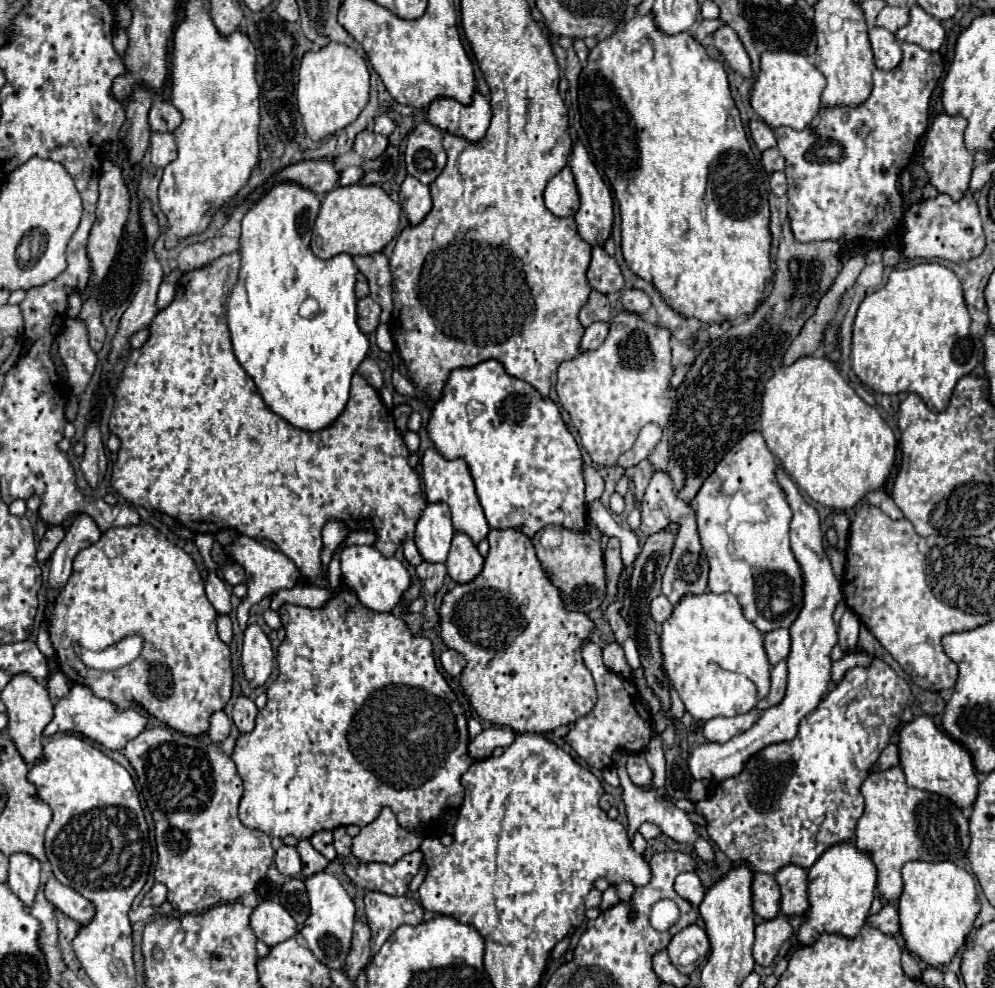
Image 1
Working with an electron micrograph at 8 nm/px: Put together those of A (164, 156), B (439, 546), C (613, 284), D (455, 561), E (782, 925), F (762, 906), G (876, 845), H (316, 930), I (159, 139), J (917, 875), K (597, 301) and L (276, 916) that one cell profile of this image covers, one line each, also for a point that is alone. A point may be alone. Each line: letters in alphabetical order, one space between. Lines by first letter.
A I
B
C
D
E
F
G
H
J
K
L

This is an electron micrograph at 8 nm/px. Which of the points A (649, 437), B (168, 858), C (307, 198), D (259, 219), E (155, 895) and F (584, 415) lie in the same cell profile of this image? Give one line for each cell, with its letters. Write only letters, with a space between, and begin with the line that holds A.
A
B
C D
E
F

